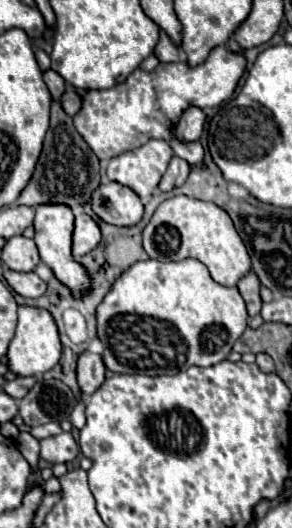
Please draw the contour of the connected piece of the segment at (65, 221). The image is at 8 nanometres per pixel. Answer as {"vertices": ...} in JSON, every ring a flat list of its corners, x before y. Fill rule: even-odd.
{"vertices":[[38,204,34,216,34,242,38,246,42,262,46,262,56,278,66,284,74,294,82,294,90,288,90,278,74,258,72,258,72,230,74,230,74,214,66,204]]}

